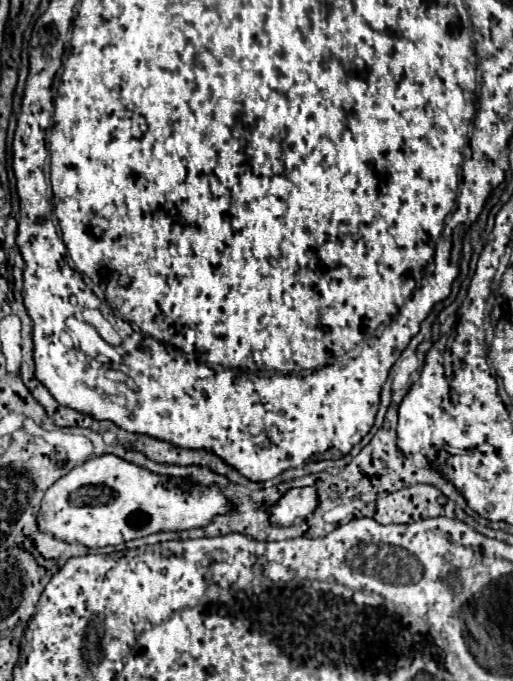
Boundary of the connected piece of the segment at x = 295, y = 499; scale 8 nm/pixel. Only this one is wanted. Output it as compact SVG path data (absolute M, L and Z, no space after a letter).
M314 487L290 489L276 505L270 507L274 525L292 525L298 517L310 517L318 503Z

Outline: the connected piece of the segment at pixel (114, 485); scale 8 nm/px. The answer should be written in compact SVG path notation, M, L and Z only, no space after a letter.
M100 455L74 467L68 475L58 479L44 495L36 515L38 531L50 533L64 543L82 543L88 549L120 545L158 531L184 531L192 527L206 527L214 515L228 511L228 499L216 487L198 487L184 479L168 479L154 475L134 463L122 461L114 455Z

